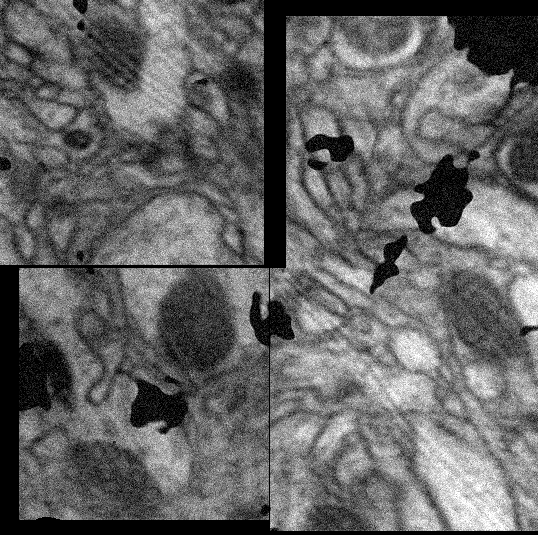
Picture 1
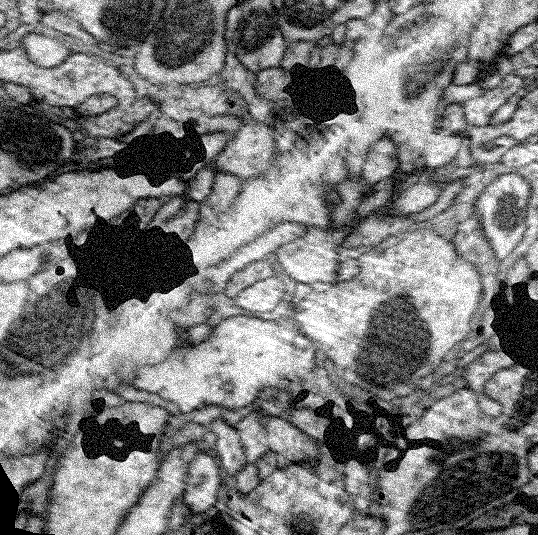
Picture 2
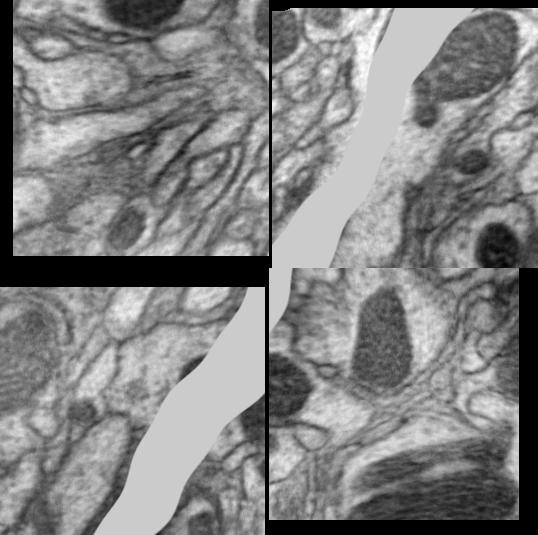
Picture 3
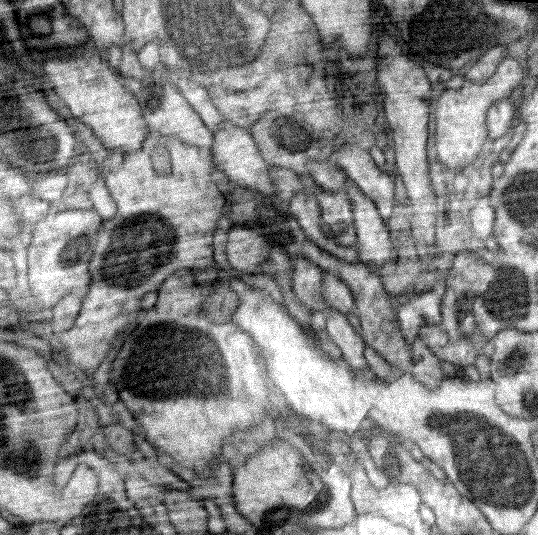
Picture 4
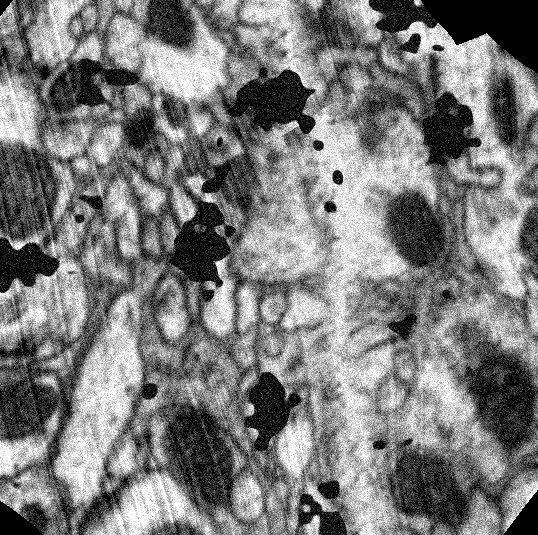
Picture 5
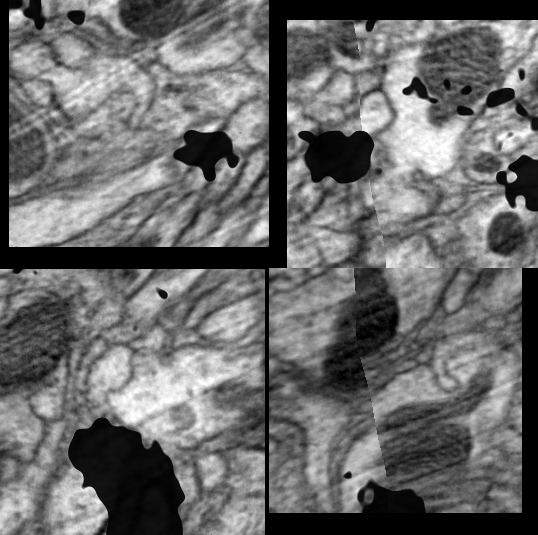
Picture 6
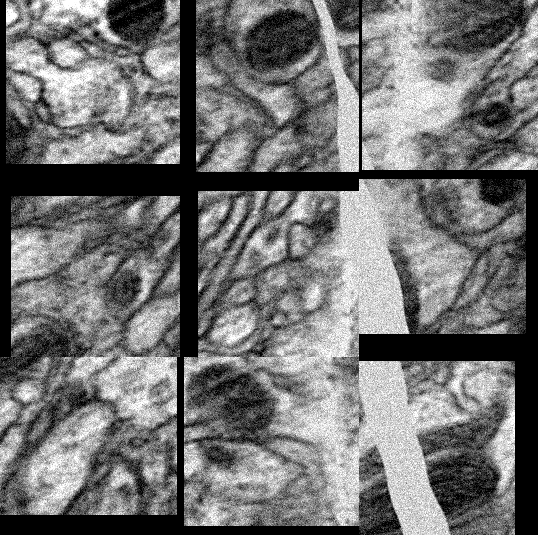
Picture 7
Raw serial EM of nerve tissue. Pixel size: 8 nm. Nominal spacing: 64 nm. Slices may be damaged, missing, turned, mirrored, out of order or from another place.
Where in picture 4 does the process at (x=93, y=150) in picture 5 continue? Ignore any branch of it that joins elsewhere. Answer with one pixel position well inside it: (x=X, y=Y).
(x=419, y=351)

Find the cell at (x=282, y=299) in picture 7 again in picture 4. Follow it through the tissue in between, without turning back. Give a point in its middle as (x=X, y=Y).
(x=218, y=308)

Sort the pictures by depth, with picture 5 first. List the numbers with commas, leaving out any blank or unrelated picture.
5, 1, 2, 6, 7, 3, 4

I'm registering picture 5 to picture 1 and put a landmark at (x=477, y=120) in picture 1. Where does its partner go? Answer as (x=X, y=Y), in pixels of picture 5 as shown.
(x=38, y=338)

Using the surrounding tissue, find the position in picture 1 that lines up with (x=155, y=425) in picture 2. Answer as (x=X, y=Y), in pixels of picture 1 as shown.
(x=412, y=427)

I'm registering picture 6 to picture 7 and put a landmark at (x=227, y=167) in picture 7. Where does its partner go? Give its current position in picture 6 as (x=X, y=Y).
(x=239, y=145)

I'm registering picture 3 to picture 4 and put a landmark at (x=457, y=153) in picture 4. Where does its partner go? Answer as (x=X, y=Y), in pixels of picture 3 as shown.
(x=105, y=80)

